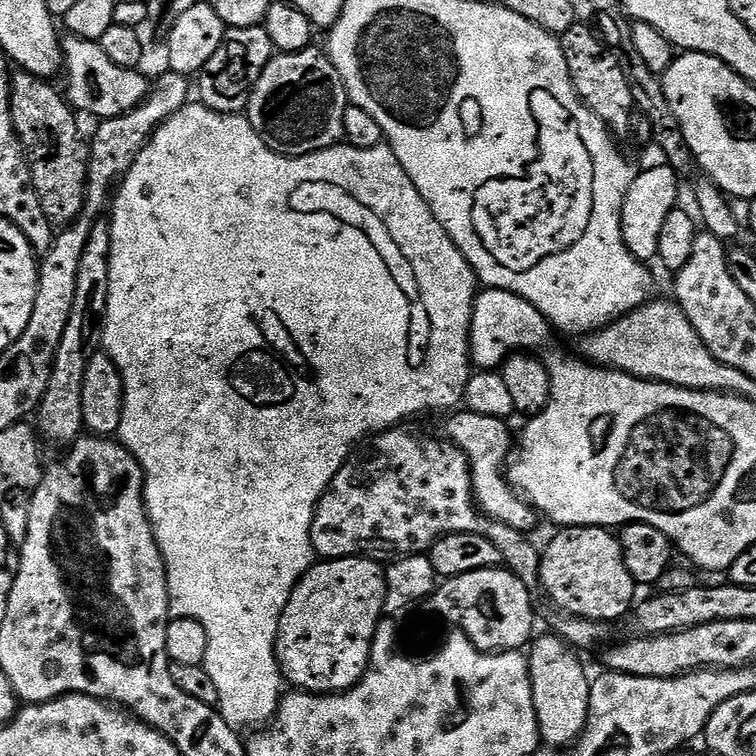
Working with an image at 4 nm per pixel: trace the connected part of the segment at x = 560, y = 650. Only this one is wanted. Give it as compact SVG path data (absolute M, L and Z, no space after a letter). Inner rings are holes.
M547 635L535 637L531 645L532 652L530 651L528 656L534 708L540 722L541 741L555 749L566 748L575 744L580 732L586 726L592 686L590 675L588 676L587 670L584 669L583 662L576 657L579 655L570 650L569 645L559 636Z

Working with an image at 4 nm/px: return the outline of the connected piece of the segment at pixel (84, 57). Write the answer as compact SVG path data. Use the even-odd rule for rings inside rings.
M68 36L62 44L64 50L64 66L63 75L68 75L68 92L66 91L66 99L77 113L89 112L90 115L96 116L97 121L109 120L115 116L126 114L130 110L134 110L140 104L143 104L150 95L150 80L143 76L143 71L135 68L123 68L114 62L110 62L110 58L106 58L106 50L102 50L100 43L94 40L83 40L77 36Z

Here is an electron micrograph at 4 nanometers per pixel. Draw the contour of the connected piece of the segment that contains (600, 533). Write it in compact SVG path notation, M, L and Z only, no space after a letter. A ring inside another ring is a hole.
M564 528L557 532L540 557L543 595L548 595L559 611L587 620L609 622L627 616L637 599L638 585L626 570L617 533L606 528Z

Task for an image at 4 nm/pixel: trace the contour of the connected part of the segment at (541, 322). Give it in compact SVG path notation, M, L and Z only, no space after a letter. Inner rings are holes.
M484 288L477 291L472 311L472 325L468 335L471 363L480 370L499 369L504 359L513 352L540 350L536 348L547 342L548 332L548 321L535 306L526 302L526 298L506 290Z

